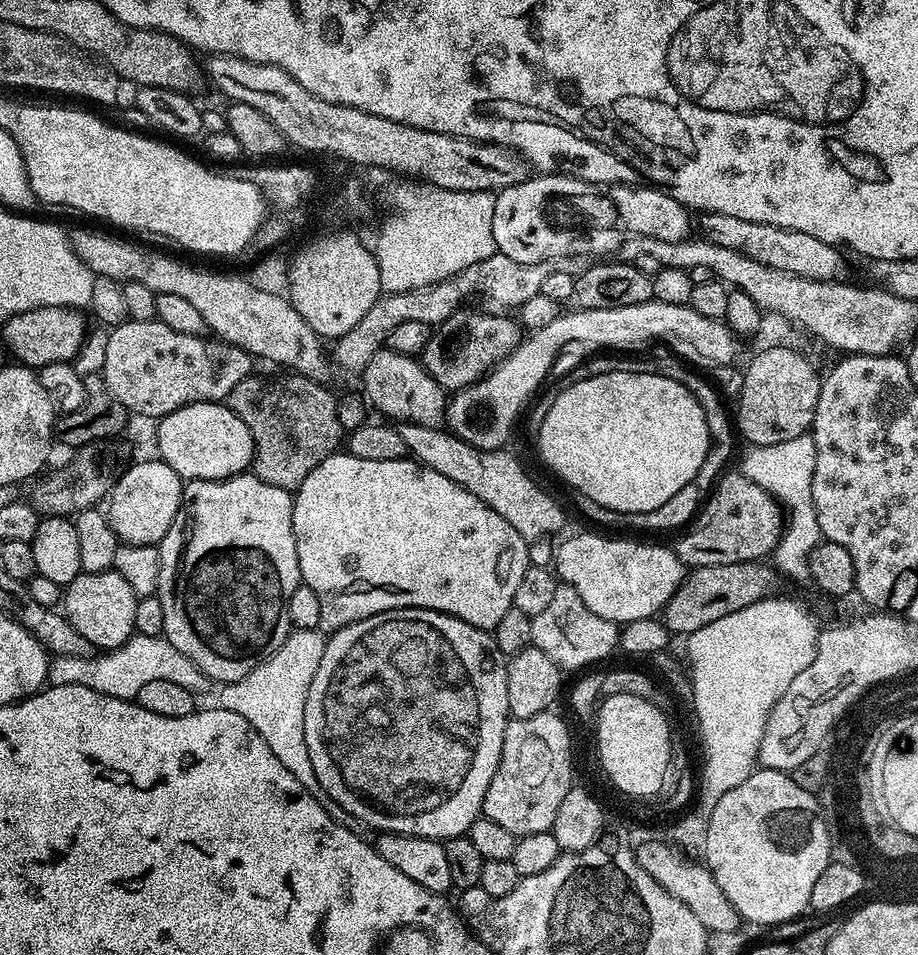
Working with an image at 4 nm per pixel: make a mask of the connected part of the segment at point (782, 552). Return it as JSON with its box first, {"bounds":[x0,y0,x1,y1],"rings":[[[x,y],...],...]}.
{"bounds":[742,434,822,581],"rings":[[[805,434],[798,438],[790,438],[790,442],[782,442],[765,448],[752,446],[747,450],[749,452],[745,454],[744,465],[742,465],[744,476],[750,478],[758,486],[762,486],[762,490],[766,490],[790,513],[784,531],[780,534],[780,540],[776,543],[774,558],[777,565],[775,564],[775,567],[781,573],[784,571],[786,575],[803,581],[808,575],[810,550],[814,550],[814,546],[822,539],[816,507],[812,505],[812,479],[816,465],[814,442],[811,435]]]}

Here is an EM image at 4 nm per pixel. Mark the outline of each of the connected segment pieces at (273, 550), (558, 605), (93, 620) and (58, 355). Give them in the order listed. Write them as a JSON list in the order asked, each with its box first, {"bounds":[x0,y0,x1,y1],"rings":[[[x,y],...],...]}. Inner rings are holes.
[{"bounds":[156,474,302,685],"rings":[[[254,474],[229,480],[190,480],[183,485],[180,509],[158,545],[162,574],[158,574],[156,595],[162,602],[162,614],[166,614],[164,636],[197,664],[209,681],[226,685],[242,679],[286,642],[288,599],[302,584],[292,529],[293,499],[293,493],[270,486]]]},{"bounds":[532,583,618,670],"rings":[[[561,583],[554,590],[554,598],[542,609],[542,614],[532,617],[532,644],[547,654],[561,670],[584,668],[604,660],[618,648],[618,628],[612,621],[594,614],[572,585]]]},{"bounds":[62,572,138,650],"rings":[[[81,572],[62,592],[62,611],[73,626],[97,649],[107,650],[124,644],[136,632],[134,606],[138,597],[126,578],[117,572]]]},{"bounds":[2,306,86,370],"rings":[[[42,306],[14,314],[2,326],[4,344],[12,355],[11,359],[33,370],[50,366],[50,362],[75,361],[86,339],[84,315],[81,309],[62,306]]]}]

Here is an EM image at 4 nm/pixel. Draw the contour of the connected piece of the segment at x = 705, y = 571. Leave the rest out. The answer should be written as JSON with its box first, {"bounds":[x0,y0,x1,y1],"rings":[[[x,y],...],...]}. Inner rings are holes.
{"bounds":[662,560,777,638],"rings":[[[751,560],[741,564],[723,564],[722,566],[702,566],[691,569],[685,575],[684,580],[662,609],[662,623],[669,633],[676,632],[681,638],[687,638],[692,633],[697,632],[702,626],[710,626],[710,622],[718,622],[718,618],[726,618],[726,614],[734,614],[734,610],[742,610],[759,600],[766,600],[777,591],[777,573],[771,567],[767,568],[767,563]]]}

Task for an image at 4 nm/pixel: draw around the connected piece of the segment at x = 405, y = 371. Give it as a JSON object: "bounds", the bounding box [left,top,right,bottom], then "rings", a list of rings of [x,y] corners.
{"bounds":[364,346,446,428],"rings":[[[384,346],[364,367],[364,392],[367,403],[381,412],[381,417],[392,422],[421,424],[431,428],[439,428],[446,420],[446,389],[420,363],[419,359],[403,356]]]}

